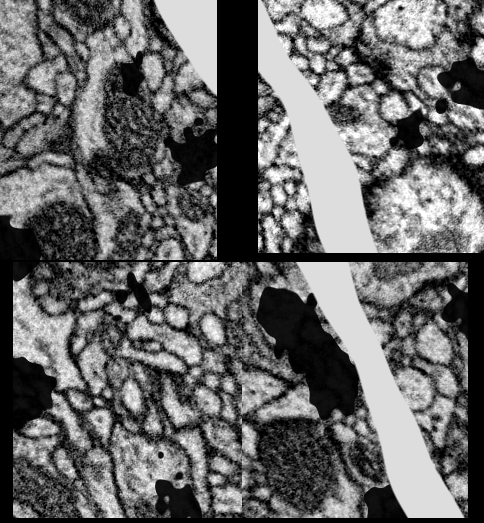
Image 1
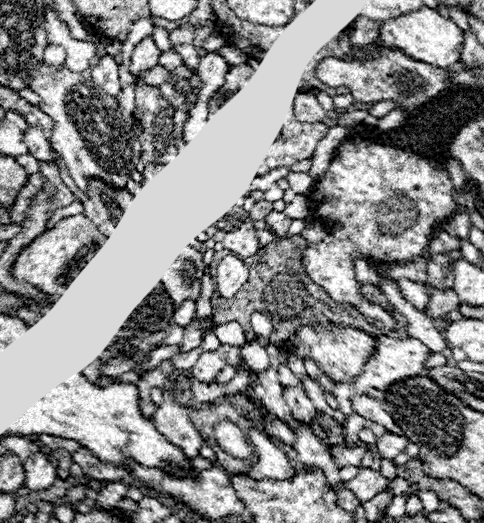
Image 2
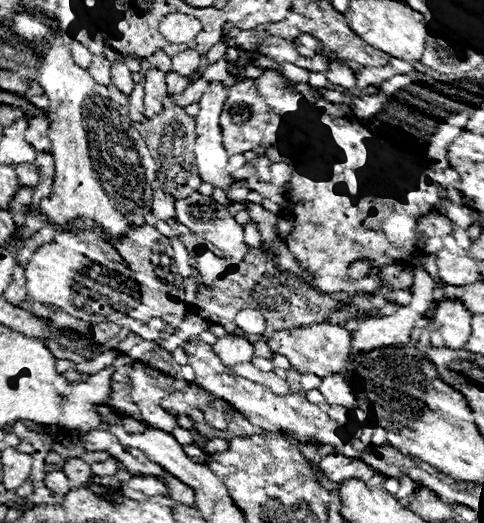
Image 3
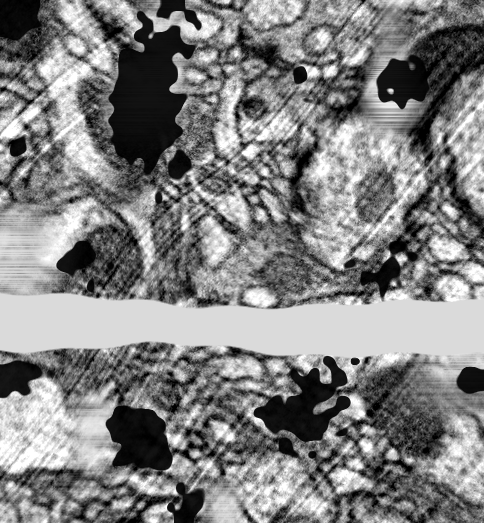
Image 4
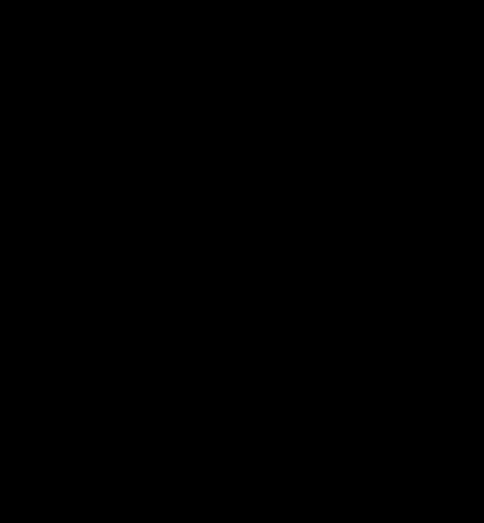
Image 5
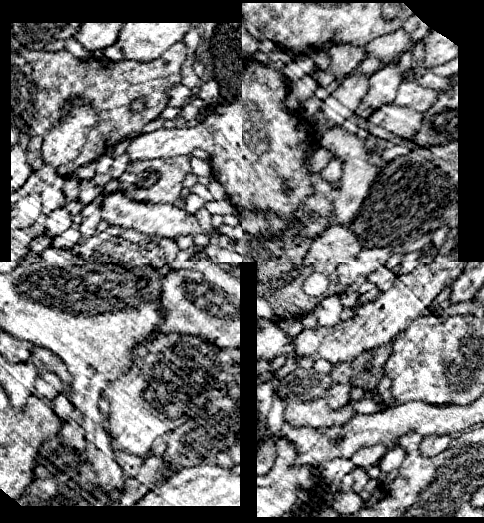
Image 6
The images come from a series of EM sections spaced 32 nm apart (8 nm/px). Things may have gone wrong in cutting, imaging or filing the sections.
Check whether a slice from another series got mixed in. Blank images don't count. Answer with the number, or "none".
none

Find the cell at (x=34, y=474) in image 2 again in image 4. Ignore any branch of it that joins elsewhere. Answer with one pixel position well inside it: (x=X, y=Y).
(x=35, y=520)

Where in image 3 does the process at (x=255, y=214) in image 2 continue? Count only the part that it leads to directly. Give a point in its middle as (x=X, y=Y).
(x=238, y=193)

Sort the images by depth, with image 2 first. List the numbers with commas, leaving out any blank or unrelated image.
2, 1, 4, 3, 6

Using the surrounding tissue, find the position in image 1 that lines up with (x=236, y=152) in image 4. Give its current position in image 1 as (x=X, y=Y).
(x=264, y=172)

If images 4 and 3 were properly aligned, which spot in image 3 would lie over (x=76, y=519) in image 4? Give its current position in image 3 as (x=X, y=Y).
(x=56, y=473)

